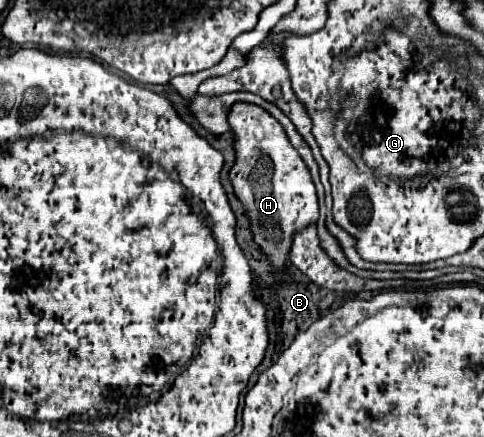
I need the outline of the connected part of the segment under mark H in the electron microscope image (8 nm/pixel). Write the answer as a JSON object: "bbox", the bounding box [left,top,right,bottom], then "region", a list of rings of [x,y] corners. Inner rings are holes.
{"bbox":[228,103,318,279],"region":[[[236,103],[228,115],[228,123],[236,135],[236,163],[230,169],[230,181],[234,185],[236,197],[248,211],[256,243],[278,269],[278,277],[284,279],[284,263],[288,259],[292,235],[304,229],[308,223],[316,223],[318,219],[318,199],[312,177],[302,163],[298,151],[290,147],[282,125],[274,121],[274,117],[262,107],[250,103]],[[254,169],[256,175],[252,187],[250,175]]]}

